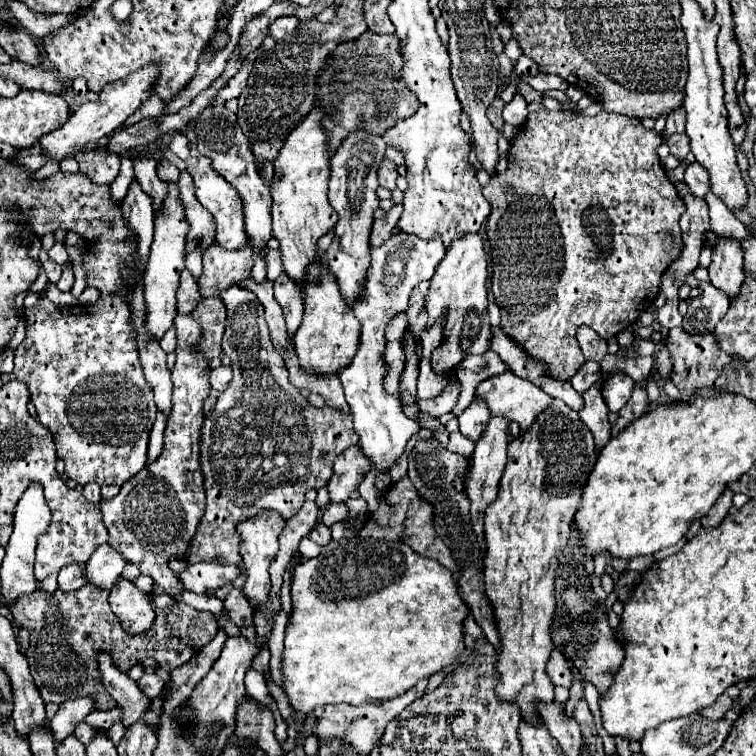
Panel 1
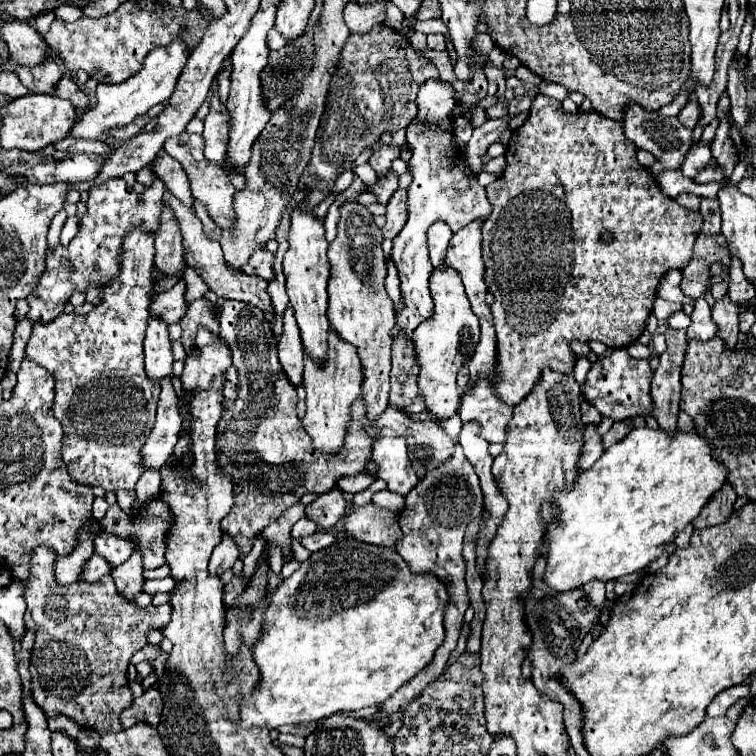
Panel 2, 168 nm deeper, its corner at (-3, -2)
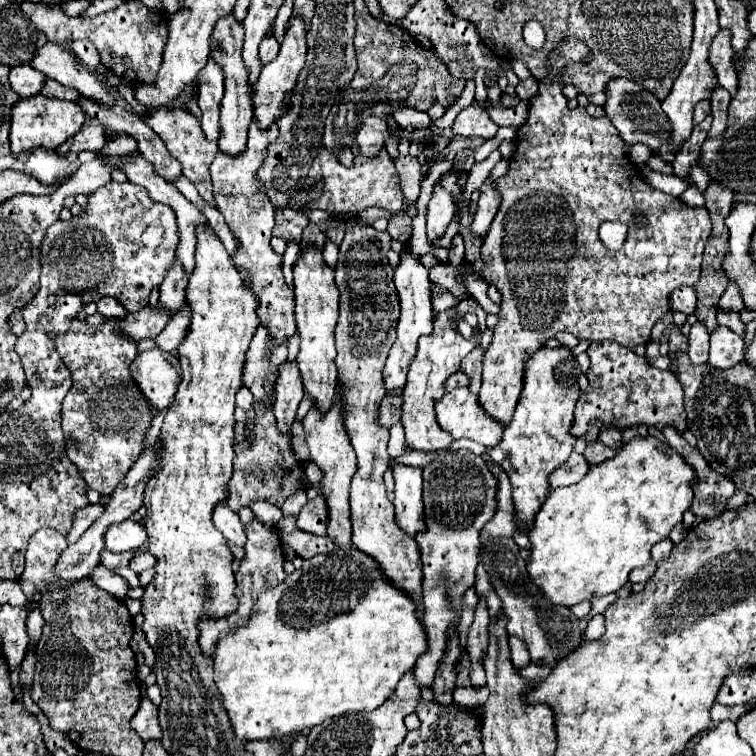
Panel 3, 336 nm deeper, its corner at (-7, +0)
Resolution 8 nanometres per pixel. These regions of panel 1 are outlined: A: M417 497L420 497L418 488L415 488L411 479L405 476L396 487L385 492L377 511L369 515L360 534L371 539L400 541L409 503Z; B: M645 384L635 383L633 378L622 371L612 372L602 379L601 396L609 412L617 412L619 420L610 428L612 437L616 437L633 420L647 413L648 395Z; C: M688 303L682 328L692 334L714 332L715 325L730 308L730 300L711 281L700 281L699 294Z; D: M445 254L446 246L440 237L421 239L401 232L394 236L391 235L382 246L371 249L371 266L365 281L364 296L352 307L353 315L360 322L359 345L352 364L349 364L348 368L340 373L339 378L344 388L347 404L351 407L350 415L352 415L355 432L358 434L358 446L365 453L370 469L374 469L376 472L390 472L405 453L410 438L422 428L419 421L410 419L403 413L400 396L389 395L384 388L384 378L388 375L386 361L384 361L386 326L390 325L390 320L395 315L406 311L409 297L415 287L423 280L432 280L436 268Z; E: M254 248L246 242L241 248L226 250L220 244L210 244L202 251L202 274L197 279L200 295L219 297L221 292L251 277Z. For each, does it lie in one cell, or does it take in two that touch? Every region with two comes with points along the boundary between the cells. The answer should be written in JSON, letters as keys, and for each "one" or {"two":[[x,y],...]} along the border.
{"A":"one","B":{"two":[[636,383],[633,386],[630,397],[618,410],[618,413]]},"C":"one","D":"one","E":"one"}

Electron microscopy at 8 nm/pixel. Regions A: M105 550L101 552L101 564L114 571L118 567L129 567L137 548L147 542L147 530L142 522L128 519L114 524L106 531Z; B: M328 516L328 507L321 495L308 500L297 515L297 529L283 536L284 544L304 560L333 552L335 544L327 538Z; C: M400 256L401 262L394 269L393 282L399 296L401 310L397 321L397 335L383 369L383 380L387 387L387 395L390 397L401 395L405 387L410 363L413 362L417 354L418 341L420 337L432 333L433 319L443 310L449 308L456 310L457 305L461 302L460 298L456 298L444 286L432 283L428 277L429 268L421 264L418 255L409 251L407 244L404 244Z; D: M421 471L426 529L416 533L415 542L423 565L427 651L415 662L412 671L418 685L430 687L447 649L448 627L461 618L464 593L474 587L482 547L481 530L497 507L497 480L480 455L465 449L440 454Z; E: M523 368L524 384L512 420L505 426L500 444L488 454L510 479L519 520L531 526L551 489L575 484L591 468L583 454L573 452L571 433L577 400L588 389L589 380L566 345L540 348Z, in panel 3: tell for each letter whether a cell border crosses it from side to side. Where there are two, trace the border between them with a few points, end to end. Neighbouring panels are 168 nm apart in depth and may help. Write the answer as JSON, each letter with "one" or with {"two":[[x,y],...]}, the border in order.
{"A":{"two":[[105,549],[111,551],[133,550],[135,552]]},"B":{"two":[[297,529],[312,534],[326,536]]},"C":{"two":[[432,283],[429,291],[433,318]]},"D":"one","E":{"two":[[572,451],[547,478],[550,489]]}}

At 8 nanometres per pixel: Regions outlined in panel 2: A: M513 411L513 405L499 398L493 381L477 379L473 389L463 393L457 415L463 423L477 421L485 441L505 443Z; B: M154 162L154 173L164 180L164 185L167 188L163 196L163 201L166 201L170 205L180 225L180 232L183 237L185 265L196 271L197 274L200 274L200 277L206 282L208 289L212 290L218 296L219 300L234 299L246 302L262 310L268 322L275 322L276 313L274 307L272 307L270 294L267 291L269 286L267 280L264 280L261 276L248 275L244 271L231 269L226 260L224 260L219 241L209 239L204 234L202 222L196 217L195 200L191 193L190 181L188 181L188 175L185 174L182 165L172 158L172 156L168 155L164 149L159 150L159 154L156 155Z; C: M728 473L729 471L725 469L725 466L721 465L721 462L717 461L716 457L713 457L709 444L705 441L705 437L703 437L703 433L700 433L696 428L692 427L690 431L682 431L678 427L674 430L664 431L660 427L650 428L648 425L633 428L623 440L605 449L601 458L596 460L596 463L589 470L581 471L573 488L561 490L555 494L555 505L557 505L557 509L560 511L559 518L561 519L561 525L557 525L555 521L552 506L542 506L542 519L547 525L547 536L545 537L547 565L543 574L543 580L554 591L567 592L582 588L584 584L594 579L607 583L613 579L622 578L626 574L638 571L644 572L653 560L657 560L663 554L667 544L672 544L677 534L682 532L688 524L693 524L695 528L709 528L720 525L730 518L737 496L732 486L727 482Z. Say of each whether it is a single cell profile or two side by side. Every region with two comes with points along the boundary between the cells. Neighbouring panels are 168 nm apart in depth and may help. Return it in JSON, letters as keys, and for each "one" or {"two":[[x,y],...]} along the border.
{"A":"one","B":{"two":[[167,191],[181,201],[194,211]]},"C":{"two":[[726,480],[708,499],[691,523]]}}

